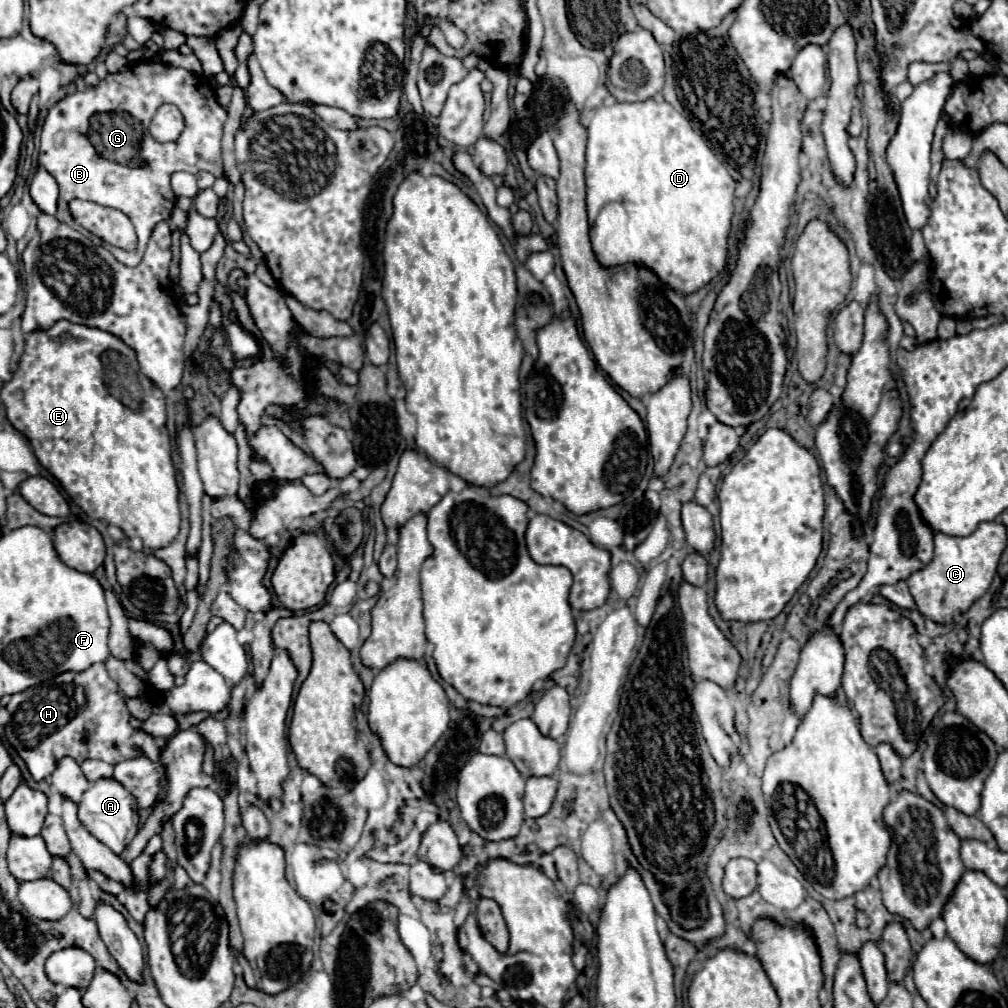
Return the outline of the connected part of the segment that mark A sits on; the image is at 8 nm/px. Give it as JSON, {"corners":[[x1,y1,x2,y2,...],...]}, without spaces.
{"corners":[[101,778,91,782,91,788,85,792,79,804,79,820,93,836,107,844,115,854,121,854,139,832,139,814,133,794,123,784,117,784,117,780,113,778]]}

